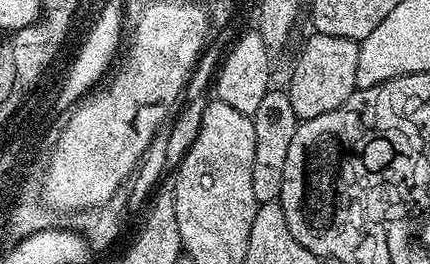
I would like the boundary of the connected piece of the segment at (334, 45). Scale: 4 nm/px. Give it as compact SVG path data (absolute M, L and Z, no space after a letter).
M317 32L311 35L302 46L302 55L294 66L294 75L288 87L292 112L296 112L299 120L324 116L324 112L338 110L358 90L356 72L360 60L359 43L344 36L328 36Z

